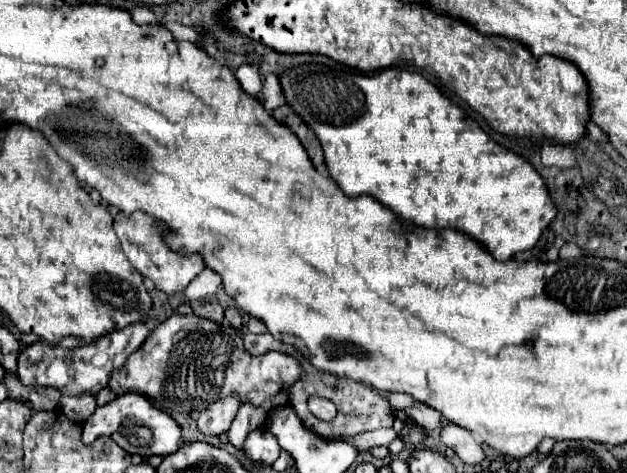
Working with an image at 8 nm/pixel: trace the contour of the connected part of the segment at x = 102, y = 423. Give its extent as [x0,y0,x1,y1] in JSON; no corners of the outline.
[81,392,181,456]

